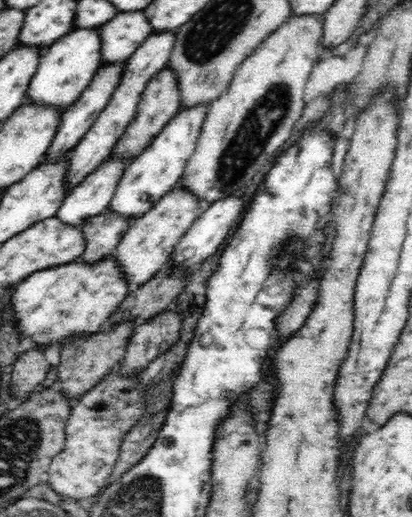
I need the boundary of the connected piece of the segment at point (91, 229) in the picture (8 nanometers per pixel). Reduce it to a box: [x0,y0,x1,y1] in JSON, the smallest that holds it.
[80,208,132,262]

